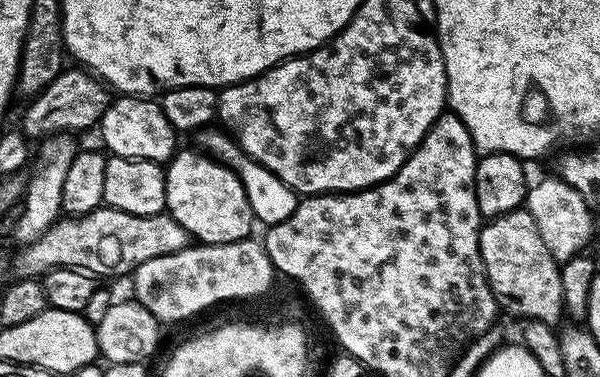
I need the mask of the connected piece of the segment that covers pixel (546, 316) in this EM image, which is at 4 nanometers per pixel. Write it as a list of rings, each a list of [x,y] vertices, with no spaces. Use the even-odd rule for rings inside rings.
[[[525,208],[511,210],[508,214],[490,219],[479,231],[479,251],[483,261],[483,271],[487,273],[487,282],[495,297],[500,311],[508,310],[515,318],[526,321],[543,321],[545,325],[554,327],[555,321],[563,313],[561,300],[561,276],[559,275],[560,263],[545,248],[545,240],[541,240],[541,228],[537,228],[537,220],[533,220],[531,213]]]

